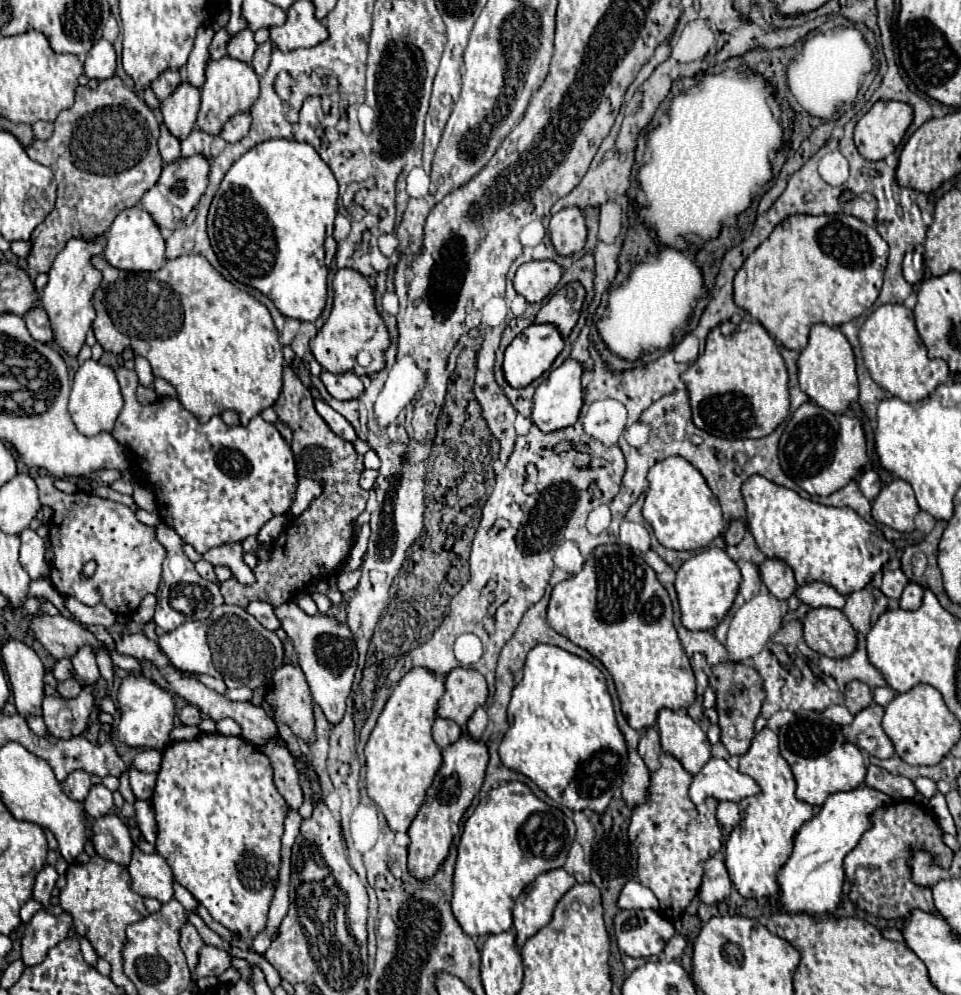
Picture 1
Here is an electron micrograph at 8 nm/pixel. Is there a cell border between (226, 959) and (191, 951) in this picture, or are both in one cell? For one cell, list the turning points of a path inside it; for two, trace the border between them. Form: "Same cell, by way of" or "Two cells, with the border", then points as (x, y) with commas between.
Two cells, with the border (190, 974), (196, 971), (196, 968), (198, 967), (198, 960), (201, 949), (205, 945)

